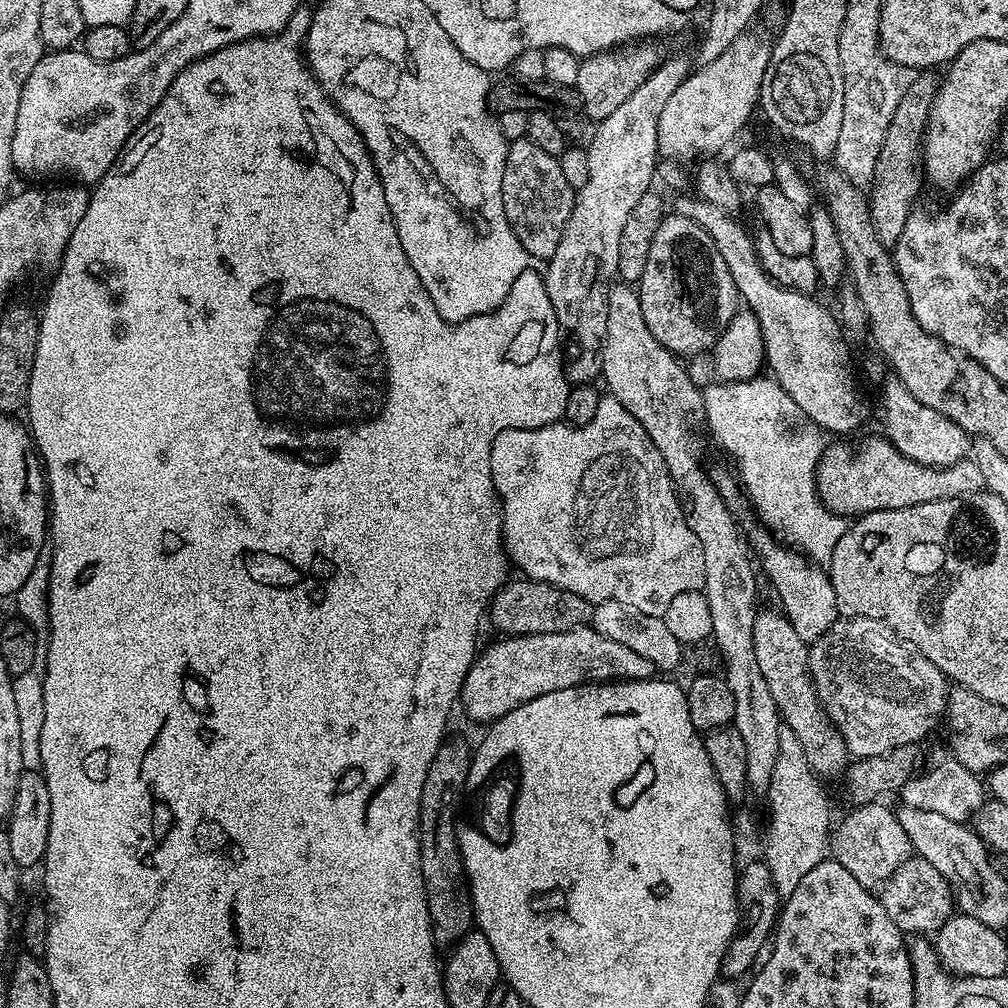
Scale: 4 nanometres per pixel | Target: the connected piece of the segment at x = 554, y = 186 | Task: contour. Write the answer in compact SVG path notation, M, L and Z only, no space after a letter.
M526 138L513 139L508 145L506 154L506 170L502 170L502 210L506 210L506 222L510 222L510 230L518 242L537 261L547 261L549 256L558 250L558 242L562 242L562 230L566 230L566 222L570 222L570 210L574 210L577 189L566 182L562 174L562 166L557 157L546 154L542 146L534 146Z

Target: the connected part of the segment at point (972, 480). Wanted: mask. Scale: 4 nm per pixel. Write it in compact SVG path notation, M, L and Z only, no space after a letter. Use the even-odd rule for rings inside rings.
M883 435L880 436L868 436L865 440L858 441L857 444L836 444L833 448L832 445L825 447L824 455L820 457L820 464L816 467L816 492L820 495L820 501L835 516L859 518L868 512L878 510L918 506L922 502L934 502L942 498L970 496L973 492L981 491L985 487L982 473L972 458L959 460L945 468L931 468L913 460L907 460L893 446L891 440Z

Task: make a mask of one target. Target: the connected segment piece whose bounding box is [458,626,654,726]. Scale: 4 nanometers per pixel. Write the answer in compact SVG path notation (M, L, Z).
M591 626L564 630L558 634L530 634L529 636L510 636L500 638L497 644L481 651L476 661L470 666L466 678L462 682L459 707L472 720L481 720L484 726L491 725L493 720L501 720L510 710L538 698L542 694L550 694L554 690L576 688L579 684L603 684L605 682L619 682L621 680L651 680L654 669L646 658L634 654L622 642L614 642L606 638L606 634L598 634Z

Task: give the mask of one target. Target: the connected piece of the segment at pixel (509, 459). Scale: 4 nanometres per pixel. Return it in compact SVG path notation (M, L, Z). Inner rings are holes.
M611 394L601 395L598 402L598 414L586 426L577 428L567 422L547 424L541 428L511 428L502 430L498 438L494 438L490 450L490 474L494 482L494 490L500 499L500 513L504 516L504 550L513 565L521 568L523 575L529 580L553 584L555 588L570 590L570 594L578 594L578 598L586 598L586 602L593 606L613 600L622 602L630 610L647 616L664 617L673 598L678 594L698 592L703 589L704 575L706 574L706 562L702 558L702 542L698 542L698 534L690 530L688 519L684 516L682 501L676 494L676 487L672 485L672 479L668 473L666 462L662 454L658 454L658 446L650 442L646 430L614 398Z

